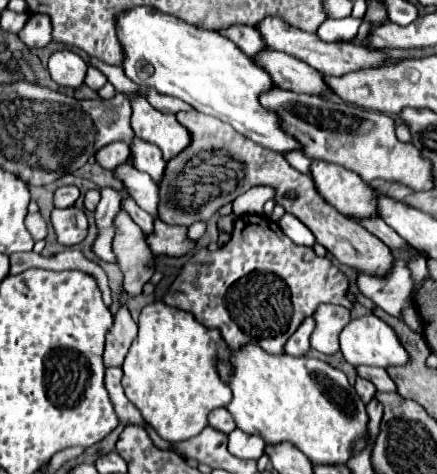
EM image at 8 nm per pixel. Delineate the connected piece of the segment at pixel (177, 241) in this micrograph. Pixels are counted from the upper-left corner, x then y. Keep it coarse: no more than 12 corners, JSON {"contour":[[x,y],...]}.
{"contour":[[154,222],[146,244],[154,254],[182,256],[194,248],[184,226]]}

